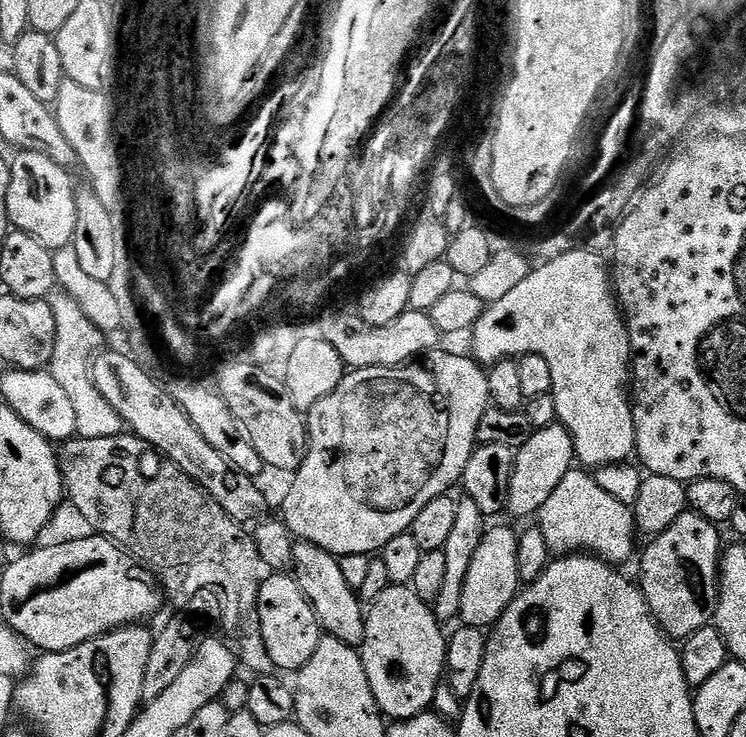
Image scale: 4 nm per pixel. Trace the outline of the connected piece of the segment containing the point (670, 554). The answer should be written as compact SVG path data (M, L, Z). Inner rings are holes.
M686 510L665 532L651 537L652 545L644 552L640 560L640 577L638 583L646 602L652 611L652 617L660 623L664 635L676 642L683 642L690 638L697 630L709 627L713 623L716 606L720 602L720 581L718 579L718 565L722 559L720 548L721 529L702 518L694 511Z

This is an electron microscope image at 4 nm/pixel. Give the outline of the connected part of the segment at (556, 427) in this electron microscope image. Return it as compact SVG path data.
M555 422L545 428L535 429L530 438L521 448L515 449L514 470L510 478L510 494L508 495L507 511L516 516L535 517L540 508L554 493L555 488L566 474L577 463L576 451L572 436L565 430L564 425Z

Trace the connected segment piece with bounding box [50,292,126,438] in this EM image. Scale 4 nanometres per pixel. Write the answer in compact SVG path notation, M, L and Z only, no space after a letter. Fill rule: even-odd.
M65 292L53 293L50 298L56 337L50 371L54 382L62 386L62 391L70 398L74 414L78 417L76 436L79 438L114 438L125 431L123 418L106 402L94 384L92 362L105 347L101 325L95 324L84 314L78 302Z

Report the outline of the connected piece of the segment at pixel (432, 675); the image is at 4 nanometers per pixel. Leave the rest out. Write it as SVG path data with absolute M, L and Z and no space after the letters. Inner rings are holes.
M390 586L367 605L364 618L364 642L359 649L366 666L366 678L370 678L370 690L378 702L381 713L389 721L409 720L432 708L435 690L446 676L448 642L441 621L436 619L433 605L418 598L410 586Z

